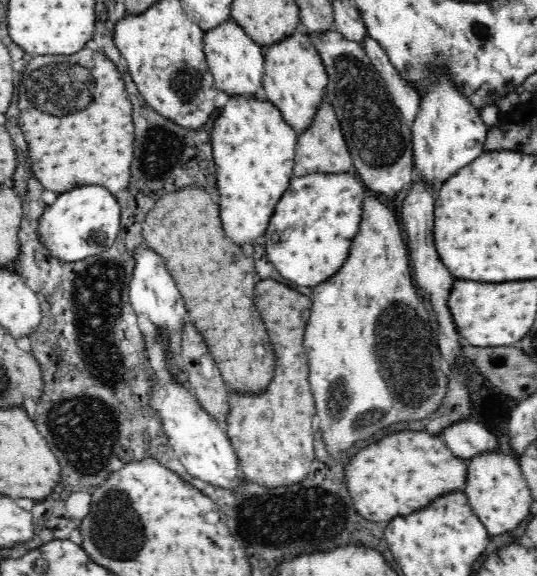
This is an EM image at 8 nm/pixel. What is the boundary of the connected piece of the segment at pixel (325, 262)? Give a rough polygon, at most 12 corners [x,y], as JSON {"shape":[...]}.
{"shape":[[349,173],[294,177],[265,232],[297,286],[347,262],[367,192]]}

